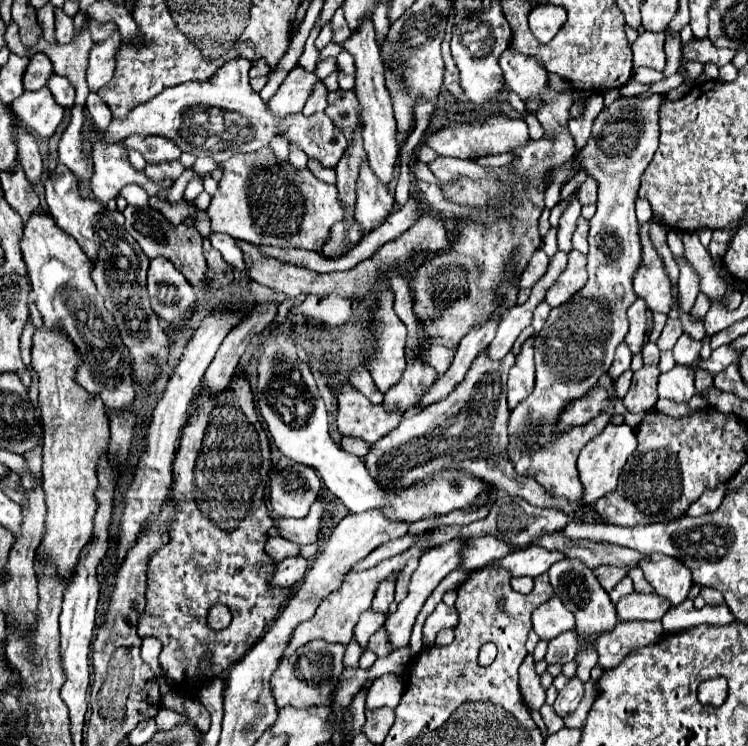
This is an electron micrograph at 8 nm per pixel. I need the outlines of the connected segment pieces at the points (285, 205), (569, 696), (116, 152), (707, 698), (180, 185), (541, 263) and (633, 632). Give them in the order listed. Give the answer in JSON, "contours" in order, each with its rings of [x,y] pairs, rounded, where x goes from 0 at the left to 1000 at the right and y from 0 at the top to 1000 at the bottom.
{"contours":[[[[362,198],[317,206],[306,212],[306,217],[287,217],[278,209],[269,209],[257,223],[263,232],[289,225],[297,227],[298,239],[293,241],[293,255],[277,279],[282,314],[301,311],[336,327],[429,338],[443,316],[445,300],[461,295],[461,276],[445,247],[429,244],[413,228],[394,228],[386,217],[370,220]]],[[[769,906],[769,909],[763,909],[763,912],[758,914],[758,920],[747,928],[739,949],[742,949],[742,954],[745,954],[747,960],[755,960],[755,957],[761,957],[761,954],[766,954],[766,952],[771,949],[771,944],[777,941],[777,936],[779,936],[779,914],[771,912],[771,906]]],[[[135,188],[124,193],[124,236],[122,236],[122,255],[135,273],[143,273],[154,265],[164,249],[180,244],[186,247],[199,263],[207,263],[215,252],[226,252],[231,244],[218,241],[213,247],[199,244],[191,231],[183,231],[170,212],[170,201],[164,193],[138,193]]],[[[968,908],[953,909],[934,917],[934,938],[937,944],[961,948],[972,934],[973,917]]],[[[247,228],[247,231],[234,241],[234,247],[226,252],[226,260],[223,260],[226,271],[239,271],[239,268],[243,267],[247,247],[250,247],[258,236],[261,236],[261,231],[258,231],[258,228]]],[[[721,332],[721,335],[713,340],[713,346],[707,349],[707,354],[705,354],[705,359],[699,362],[699,367],[697,367],[691,408],[699,408],[699,405],[707,399],[707,391],[710,391],[713,381],[729,367],[731,354],[734,354],[734,346],[731,346],[731,340]]],[[[828,834],[817,847],[798,855],[801,890],[806,898],[820,898],[836,885],[846,871],[876,863],[886,855],[884,834]]]]}

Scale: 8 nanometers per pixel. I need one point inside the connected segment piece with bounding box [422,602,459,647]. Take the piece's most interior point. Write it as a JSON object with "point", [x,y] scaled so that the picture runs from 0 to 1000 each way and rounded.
{"point":[592,827]}

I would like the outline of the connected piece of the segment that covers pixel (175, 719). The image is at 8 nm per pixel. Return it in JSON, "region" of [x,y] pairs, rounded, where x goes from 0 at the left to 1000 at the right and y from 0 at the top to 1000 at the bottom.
{"region":[[[215,949],[207,965],[210,965],[210,976],[213,976],[213,979],[221,979],[221,976],[231,976],[231,973],[234,973],[234,971],[239,971],[239,968],[247,968],[247,965],[250,965],[250,960]]]}

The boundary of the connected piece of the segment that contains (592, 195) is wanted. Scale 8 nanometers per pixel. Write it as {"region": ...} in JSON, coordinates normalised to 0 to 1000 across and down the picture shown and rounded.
{"region":[[[785,239],[771,255],[771,268],[777,271],[777,276],[795,273],[798,271],[798,247],[793,247],[793,241]]]}

